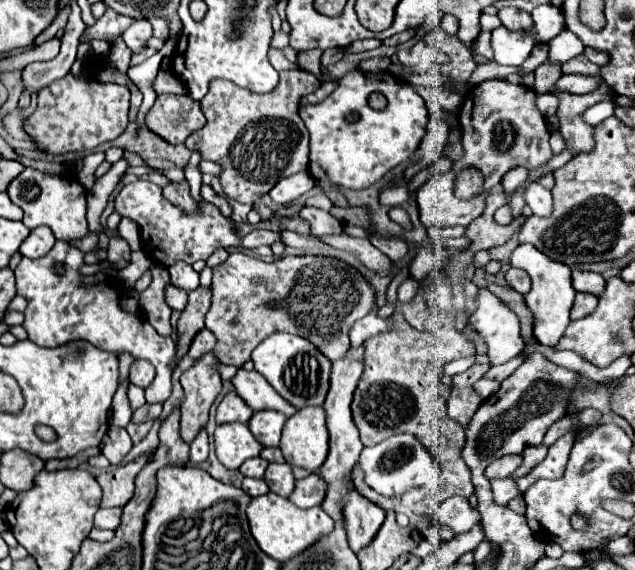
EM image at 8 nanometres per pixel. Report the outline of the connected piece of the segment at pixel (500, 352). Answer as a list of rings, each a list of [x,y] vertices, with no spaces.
[[[479,290],[477,310],[469,322],[485,338],[491,366],[505,364],[521,354],[525,342],[519,332],[519,318],[489,290]]]

